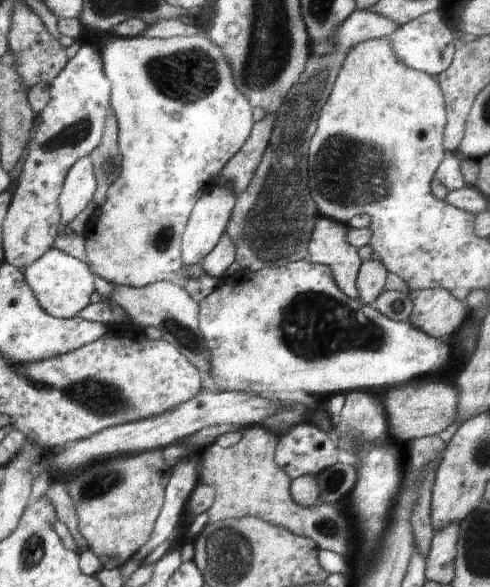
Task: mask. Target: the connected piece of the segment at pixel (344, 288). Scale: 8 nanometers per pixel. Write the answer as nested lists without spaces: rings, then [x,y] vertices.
[[[319,217],[309,245],[310,262],[328,266],[342,293],[350,300],[360,300],[357,280],[363,264],[356,246],[348,243],[348,229],[348,225]]]

